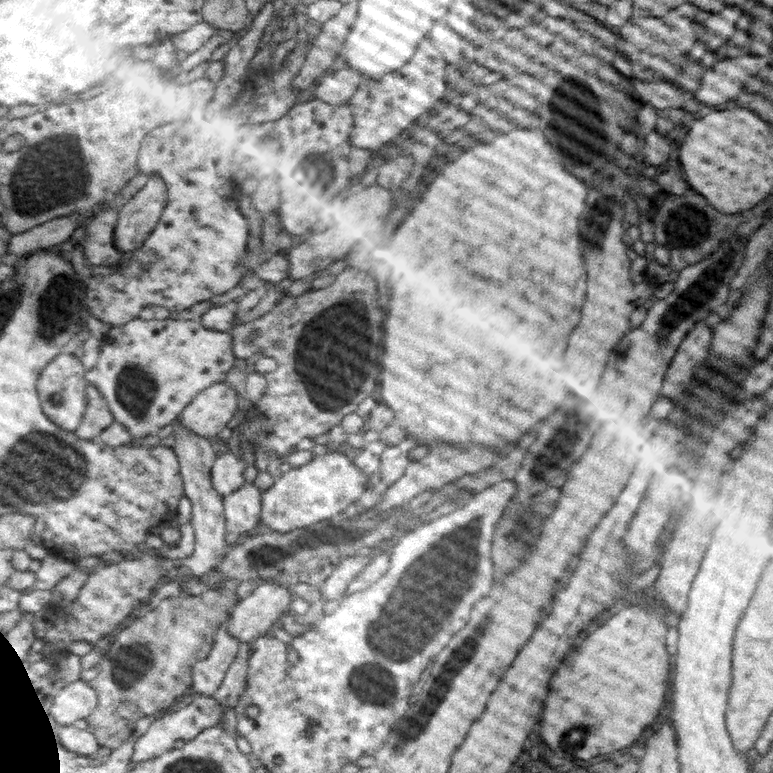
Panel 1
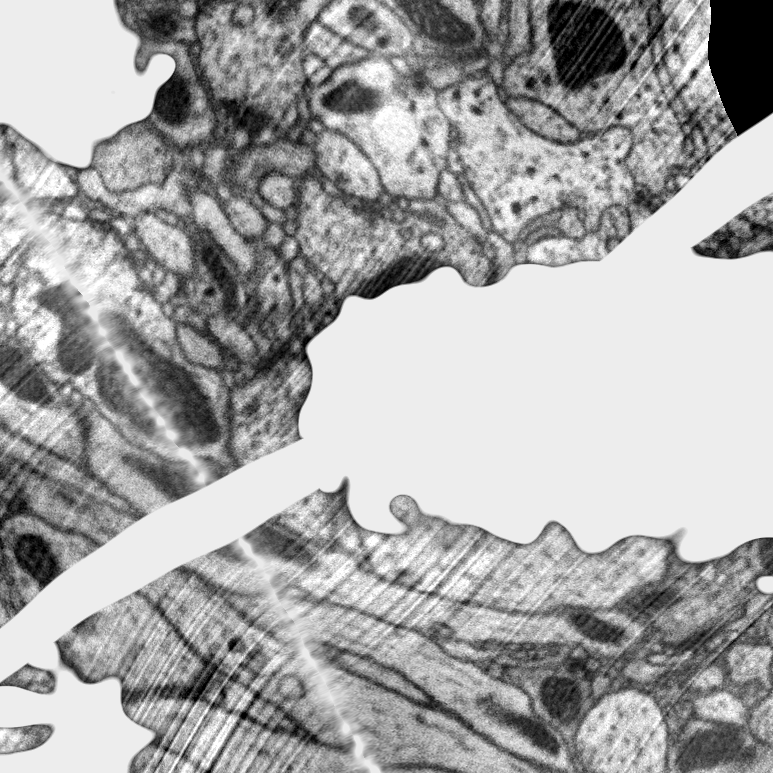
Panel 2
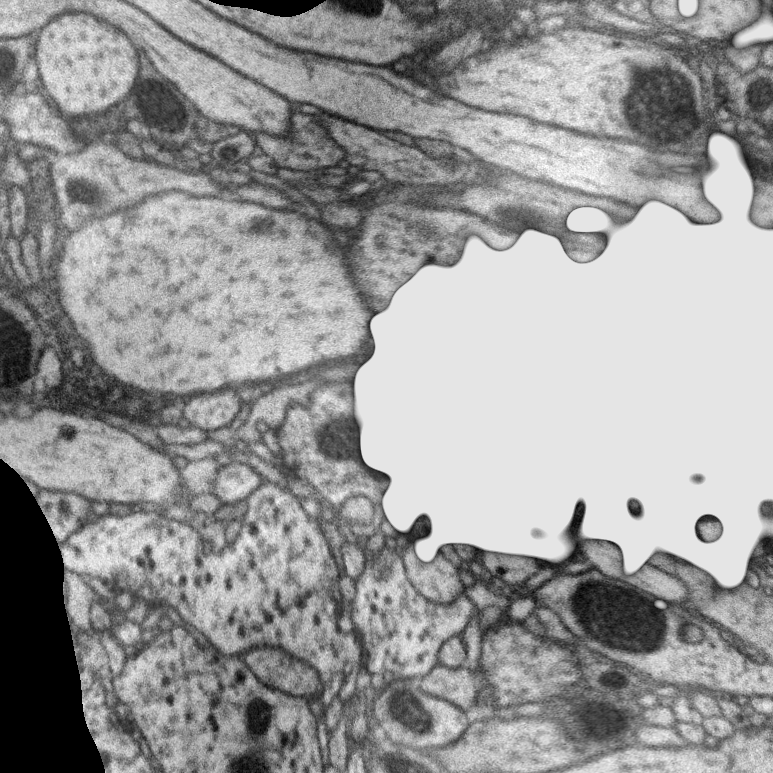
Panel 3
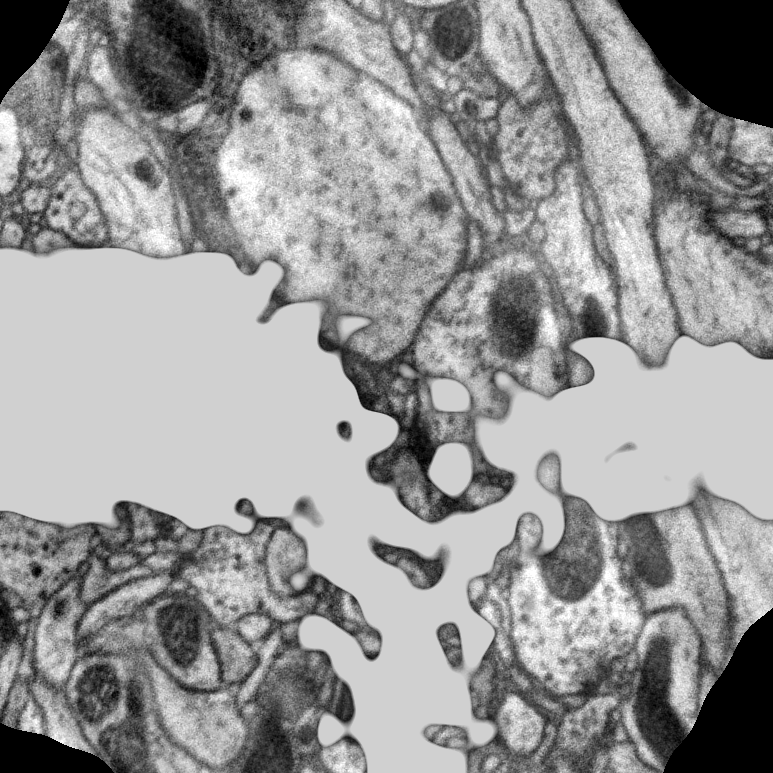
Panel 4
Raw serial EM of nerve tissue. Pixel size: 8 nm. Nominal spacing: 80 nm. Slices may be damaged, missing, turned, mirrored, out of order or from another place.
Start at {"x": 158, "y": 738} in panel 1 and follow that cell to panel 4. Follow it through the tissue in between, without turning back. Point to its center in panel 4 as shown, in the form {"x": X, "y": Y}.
{"x": 518, "y": 724}

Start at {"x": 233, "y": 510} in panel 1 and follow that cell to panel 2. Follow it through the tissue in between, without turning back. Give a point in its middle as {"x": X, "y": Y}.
{"x": 244, "y": 217}

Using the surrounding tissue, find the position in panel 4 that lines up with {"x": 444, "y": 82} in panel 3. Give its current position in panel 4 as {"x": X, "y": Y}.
{"x": 674, "y": 230}

